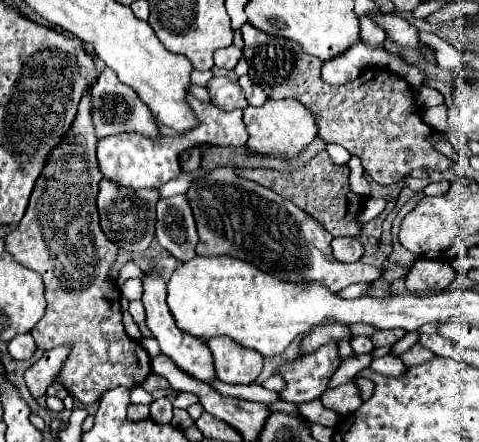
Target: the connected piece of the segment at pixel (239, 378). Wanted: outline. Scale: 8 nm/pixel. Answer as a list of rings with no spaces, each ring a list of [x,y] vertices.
[[[226,337],[208,339],[208,349],[214,357],[216,377],[232,385],[250,385],[262,371],[262,355],[230,343]]]

